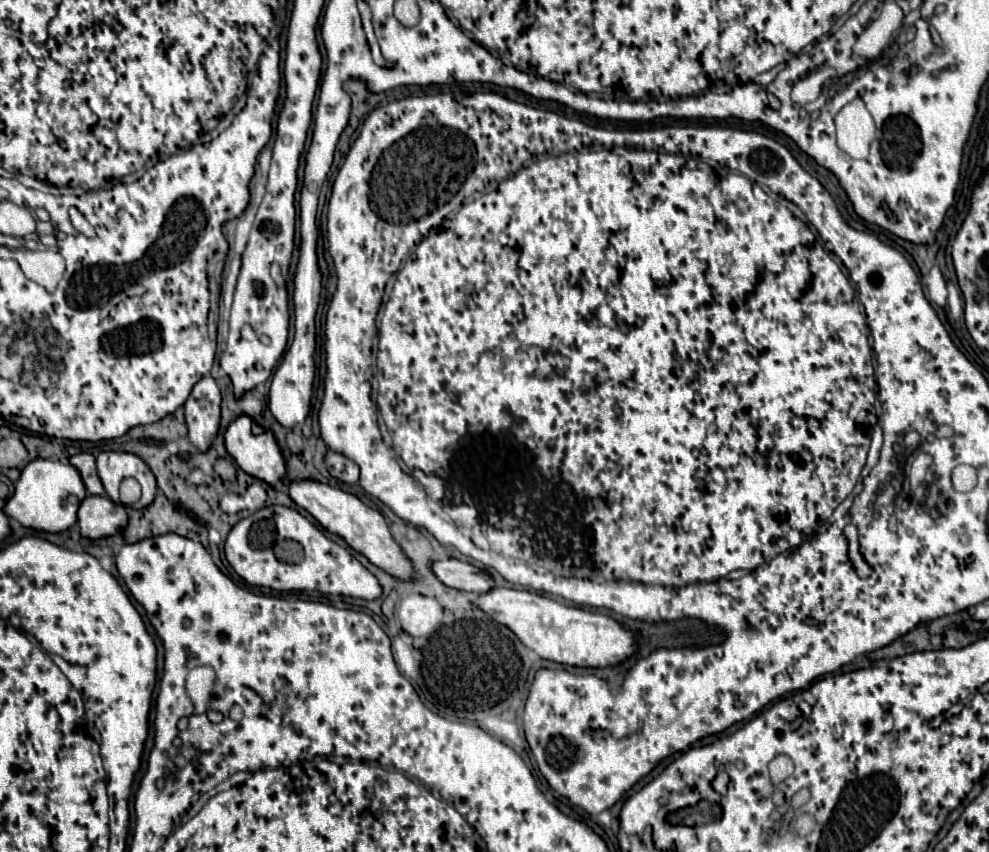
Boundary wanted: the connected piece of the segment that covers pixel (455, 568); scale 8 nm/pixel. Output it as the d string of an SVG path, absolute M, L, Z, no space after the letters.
M437 560L433 562L435 576L449 588L463 590L463 592L489 592L495 588L495 580L489 572L459 560Z

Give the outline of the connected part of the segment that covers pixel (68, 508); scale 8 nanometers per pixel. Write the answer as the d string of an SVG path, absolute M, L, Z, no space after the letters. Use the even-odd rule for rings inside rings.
M37 458L23 468L15 492L5 504L5 514L37 532L63 532L77 522L77 510L85 496L87 490L75 466L61 460Z

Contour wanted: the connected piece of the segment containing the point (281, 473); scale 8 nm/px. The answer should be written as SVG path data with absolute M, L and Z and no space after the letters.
M239 416L235 422L229 424L229 428L225 432L227 452L235 458L237 466L241 470L267 482L269 486L275 486L277 482L287 482L287 462L285 462L285 456L283 456L283 450L281 450L277 438L273 436L273 432L263 432L263 434L255 436L251 432L251 426L253 426L253 420L249 416Z

